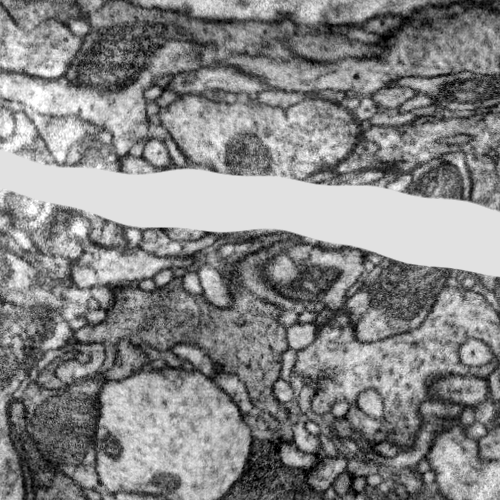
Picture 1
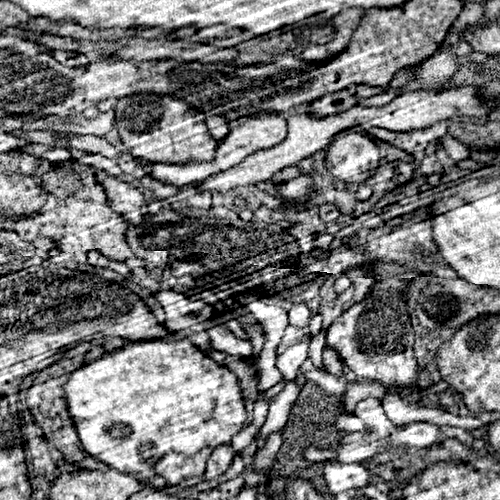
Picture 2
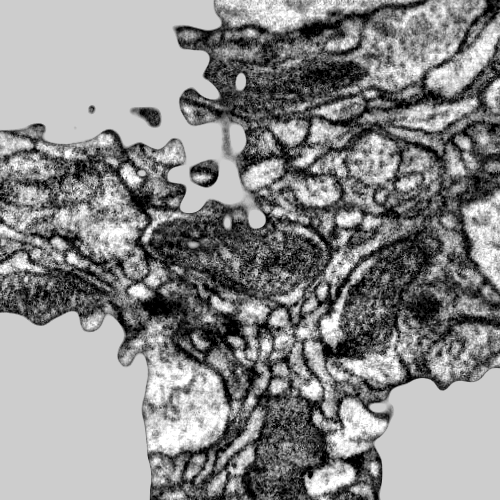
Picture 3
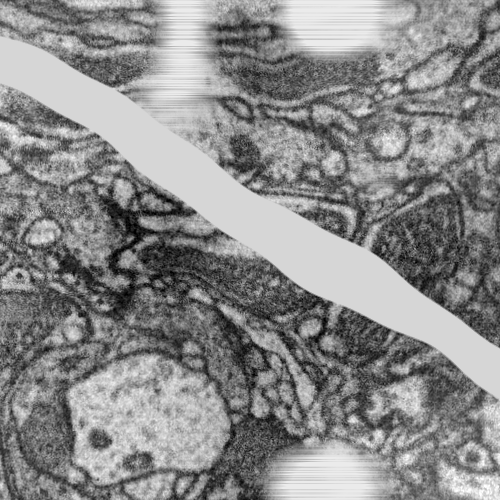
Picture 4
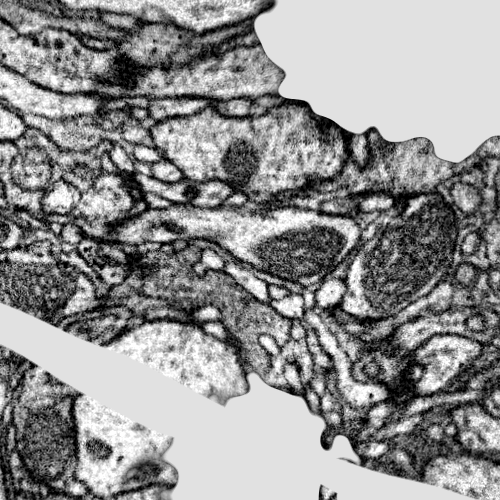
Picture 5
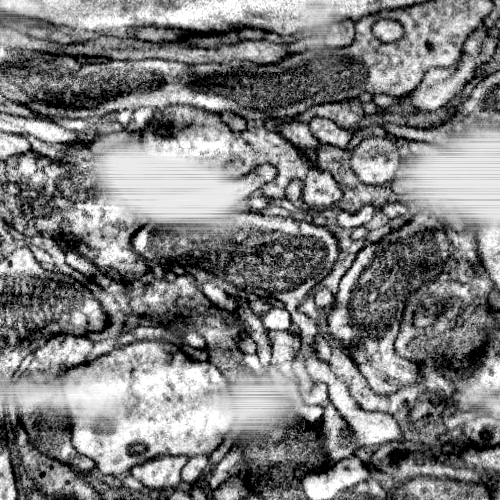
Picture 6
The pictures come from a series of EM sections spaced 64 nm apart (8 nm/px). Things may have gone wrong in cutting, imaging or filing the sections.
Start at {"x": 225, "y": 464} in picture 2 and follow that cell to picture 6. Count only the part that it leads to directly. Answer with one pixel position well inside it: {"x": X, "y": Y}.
{"x": 190, "y": 473}

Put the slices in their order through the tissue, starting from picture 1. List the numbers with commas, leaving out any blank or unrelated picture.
1, 5, 4, 6, 3, 2

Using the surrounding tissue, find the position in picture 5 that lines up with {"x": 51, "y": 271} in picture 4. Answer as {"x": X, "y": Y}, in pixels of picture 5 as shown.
{"x": 65, "y": 241}

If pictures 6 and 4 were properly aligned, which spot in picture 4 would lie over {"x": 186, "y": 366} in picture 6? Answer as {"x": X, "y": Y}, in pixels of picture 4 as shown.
{"x": 181, "y": 375}

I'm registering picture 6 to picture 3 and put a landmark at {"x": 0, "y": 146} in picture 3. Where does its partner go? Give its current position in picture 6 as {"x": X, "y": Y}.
{"x": 0, "y": 146}

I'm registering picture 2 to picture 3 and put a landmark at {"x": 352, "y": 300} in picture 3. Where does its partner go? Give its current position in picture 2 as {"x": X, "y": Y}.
{"x": 371, "y": 300}

